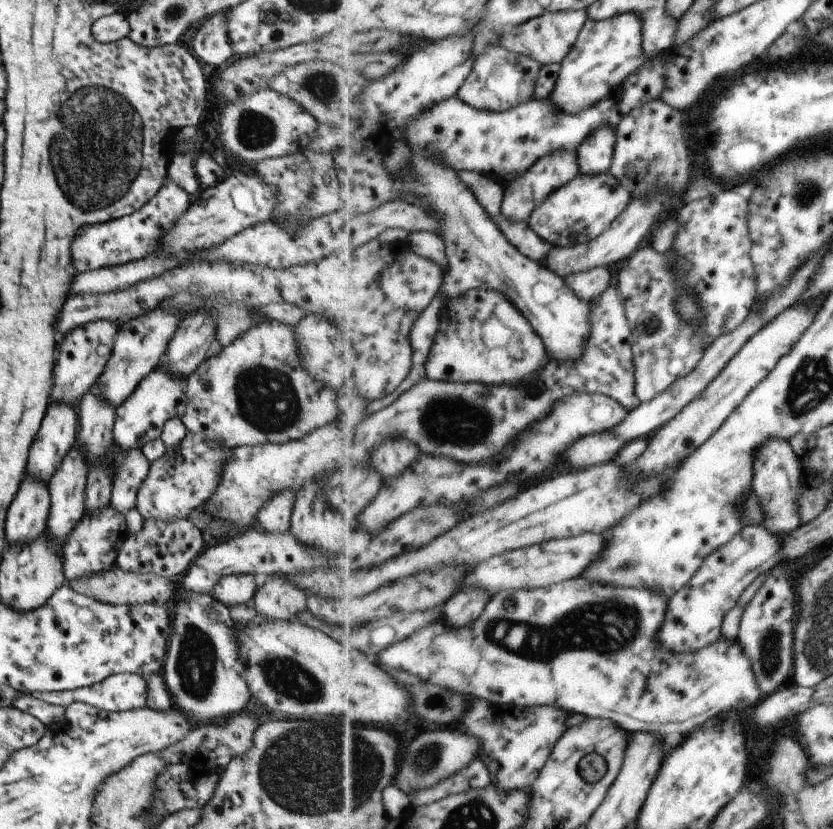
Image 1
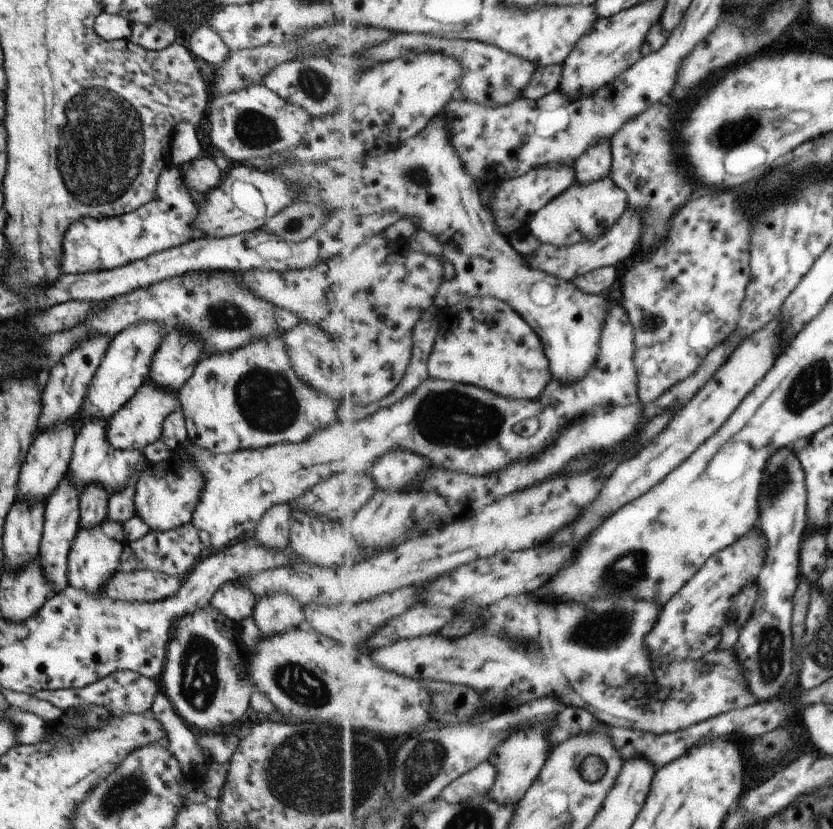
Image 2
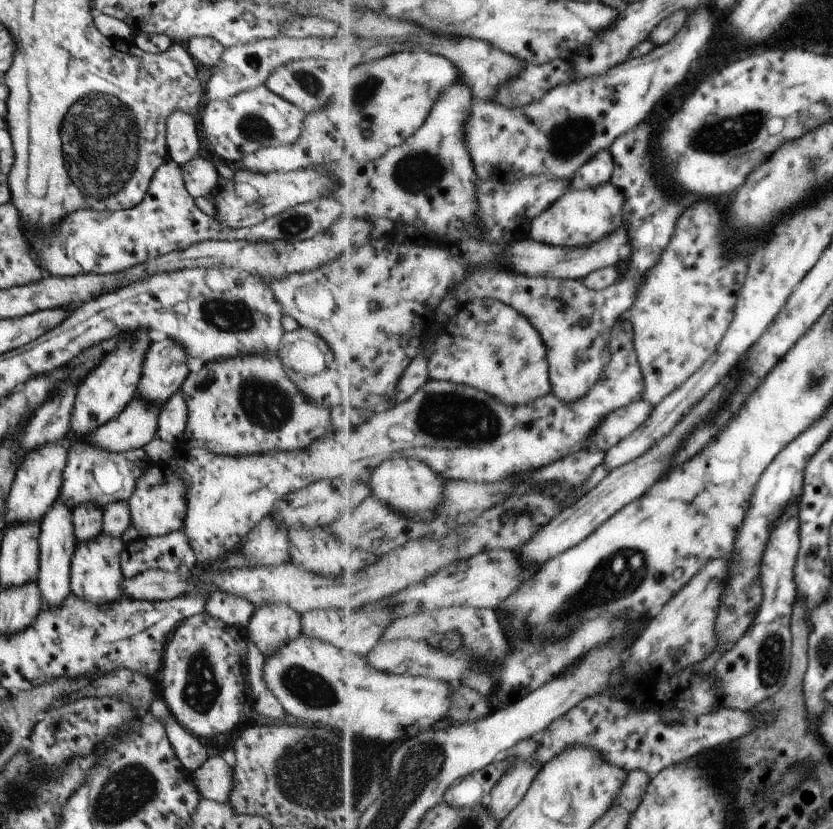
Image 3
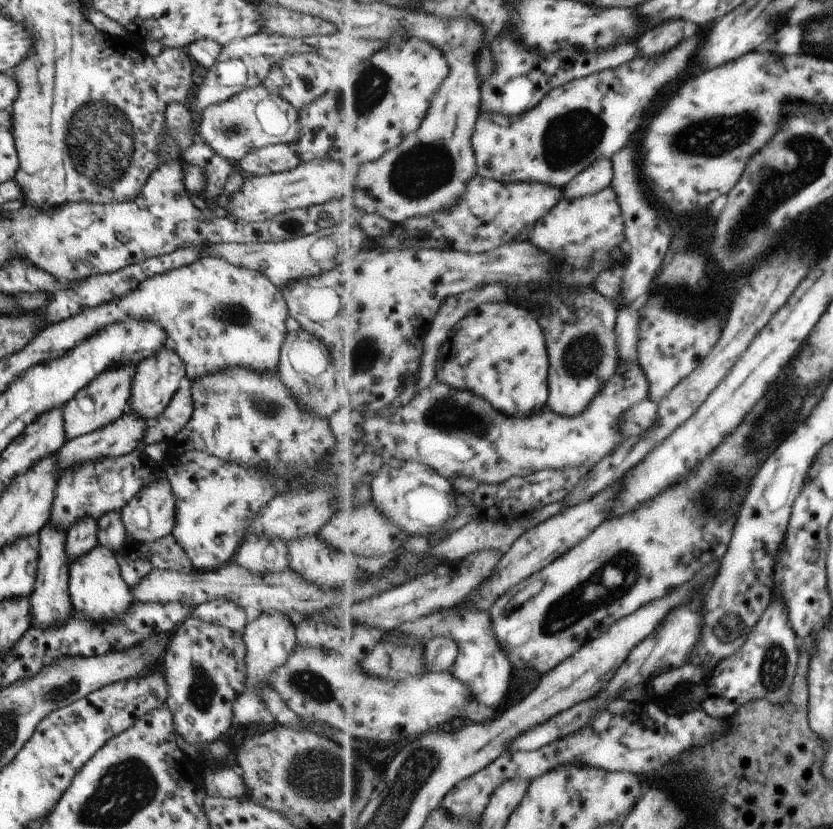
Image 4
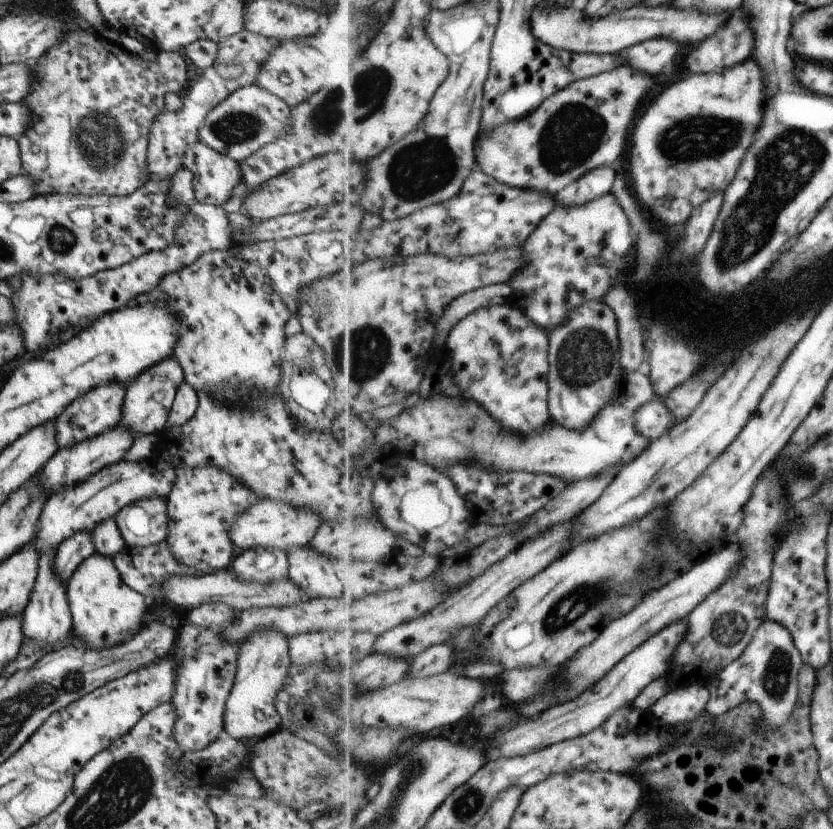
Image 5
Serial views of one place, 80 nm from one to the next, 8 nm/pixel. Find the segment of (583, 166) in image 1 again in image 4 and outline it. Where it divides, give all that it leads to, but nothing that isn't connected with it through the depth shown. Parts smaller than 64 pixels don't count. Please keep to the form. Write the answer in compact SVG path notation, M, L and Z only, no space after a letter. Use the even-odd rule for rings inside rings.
M612 160L595 162L593 166L583 170L583 173L580 173L570 185L563 189L564 197L583 198L583 196L597 194L597 192L612 186L613 180L614 165Z

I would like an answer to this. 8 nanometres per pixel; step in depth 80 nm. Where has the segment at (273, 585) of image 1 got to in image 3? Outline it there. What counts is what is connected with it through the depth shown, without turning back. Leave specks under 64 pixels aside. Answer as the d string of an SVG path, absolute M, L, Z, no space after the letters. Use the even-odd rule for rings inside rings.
M269 604L255 609L249 618L244 631L244 636L251 642L263 656L275 654L279 646L295 640L300 633L300 614L295 614L289 606L283 604Z

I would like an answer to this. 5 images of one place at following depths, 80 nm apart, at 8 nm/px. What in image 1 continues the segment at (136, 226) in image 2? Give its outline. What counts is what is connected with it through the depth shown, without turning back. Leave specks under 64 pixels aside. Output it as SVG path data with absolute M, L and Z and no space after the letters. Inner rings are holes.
M165 177L160 189L139 210L114 221L83 225L75 236L75 242L71 242L71 260L75 262L75 270L97 270L124 265L146 257L156 250L162 233L166 233L182 216L190 201L188 194Z

